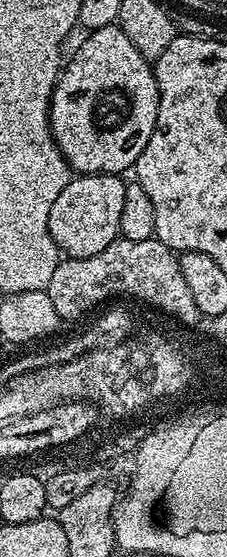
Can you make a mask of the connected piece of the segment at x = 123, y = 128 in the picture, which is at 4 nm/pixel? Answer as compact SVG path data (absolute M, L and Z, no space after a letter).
M118 26L93 28L72 56L72 61L63 65L52 87L48 110L48 123L52 139L60 147L60 155L76 174L124 174L131 169L142 154L150 134L156 129L158 118L158 86L153 65L126 38Z

